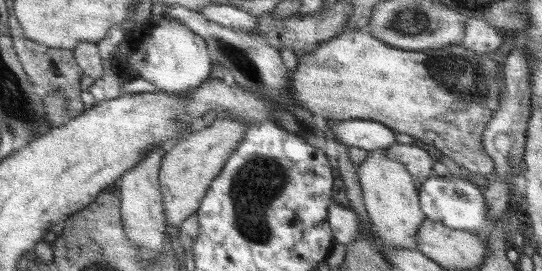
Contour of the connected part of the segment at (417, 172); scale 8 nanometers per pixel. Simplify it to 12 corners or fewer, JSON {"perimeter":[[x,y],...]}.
{"perimeter":[[393,144],[385,156],[402,162],[415,181],[433,172],[434,158],[414,145]]}

